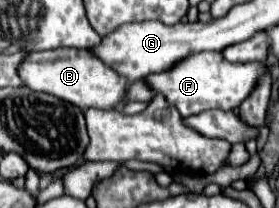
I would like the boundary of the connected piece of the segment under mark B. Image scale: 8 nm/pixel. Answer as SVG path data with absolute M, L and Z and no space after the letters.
M51 49L51 51L33 51L27 53L17 69L25 87L41 93L55 95L67 103L75 103L79 109L113 109L123 103L127 89L127 79L117 75L111 67L103 65L87 49Z

